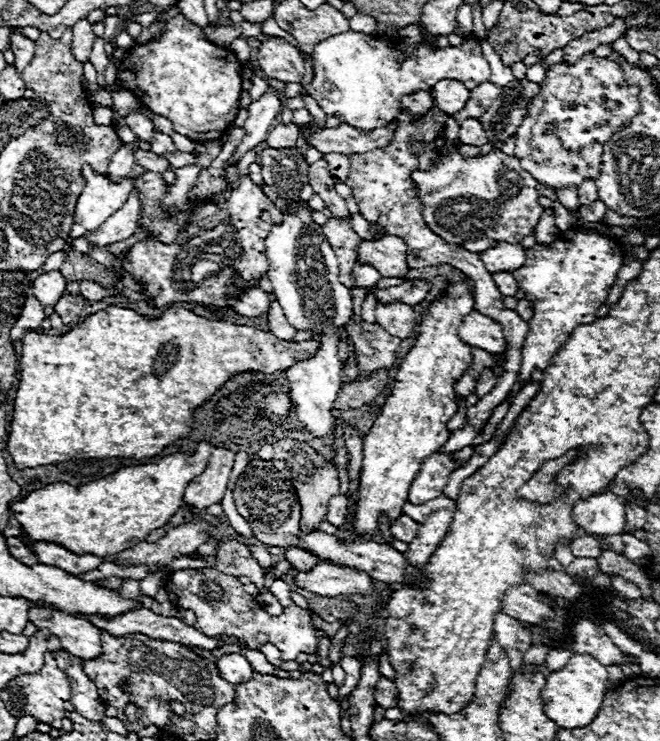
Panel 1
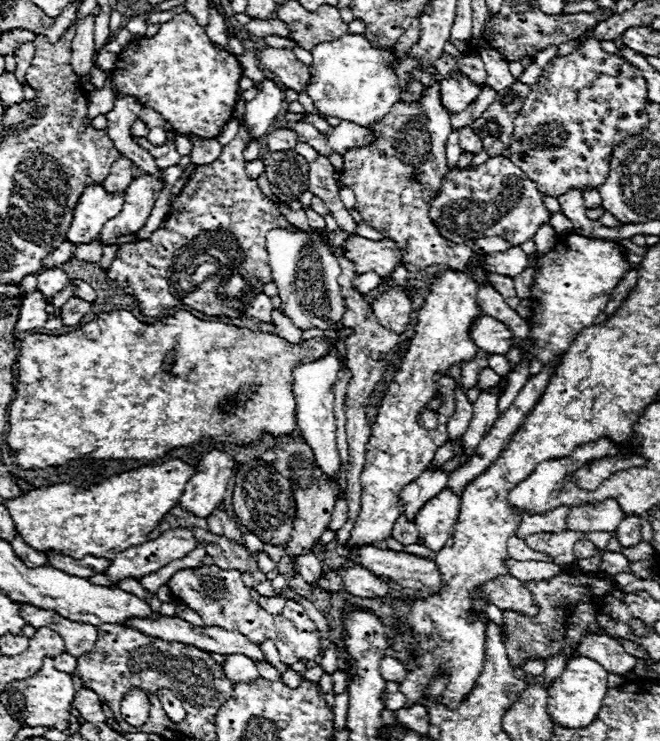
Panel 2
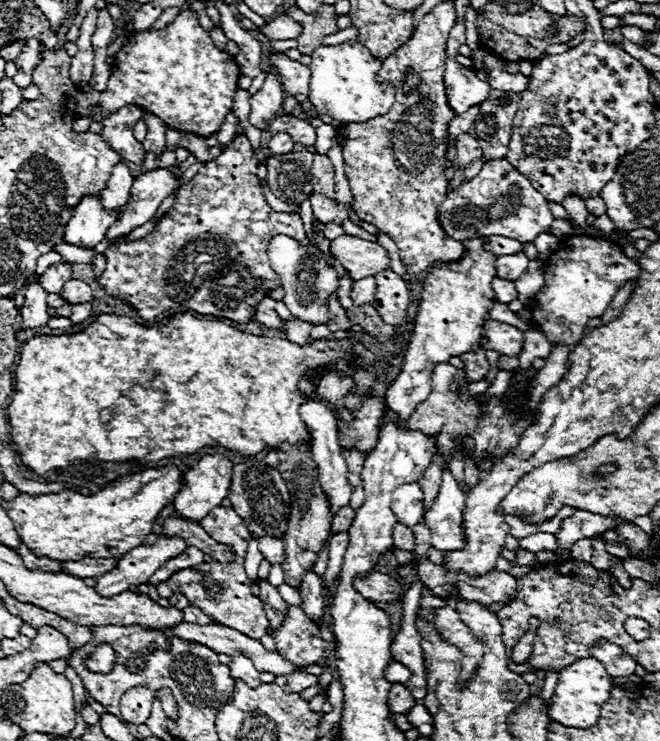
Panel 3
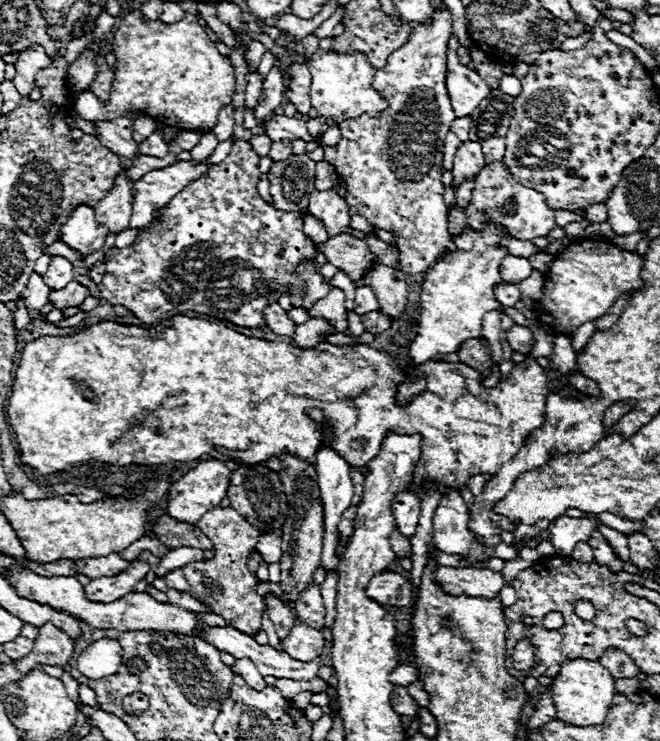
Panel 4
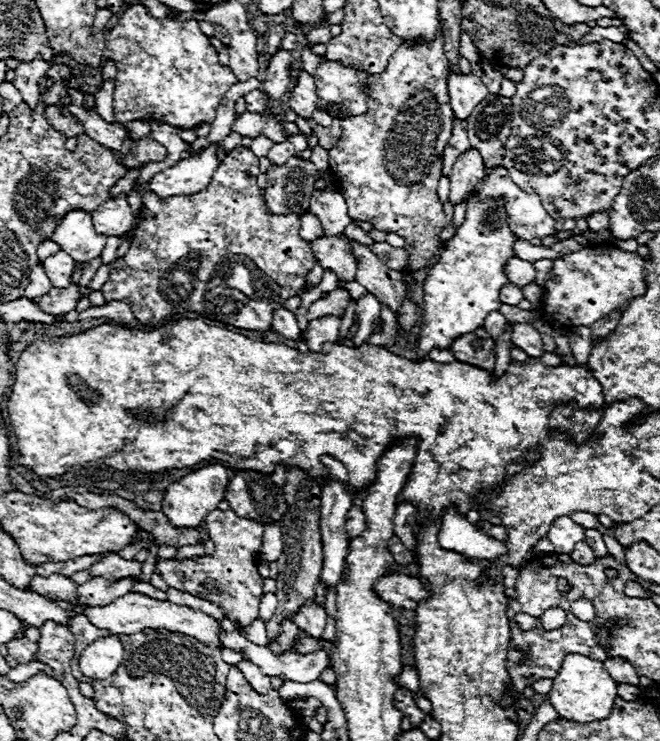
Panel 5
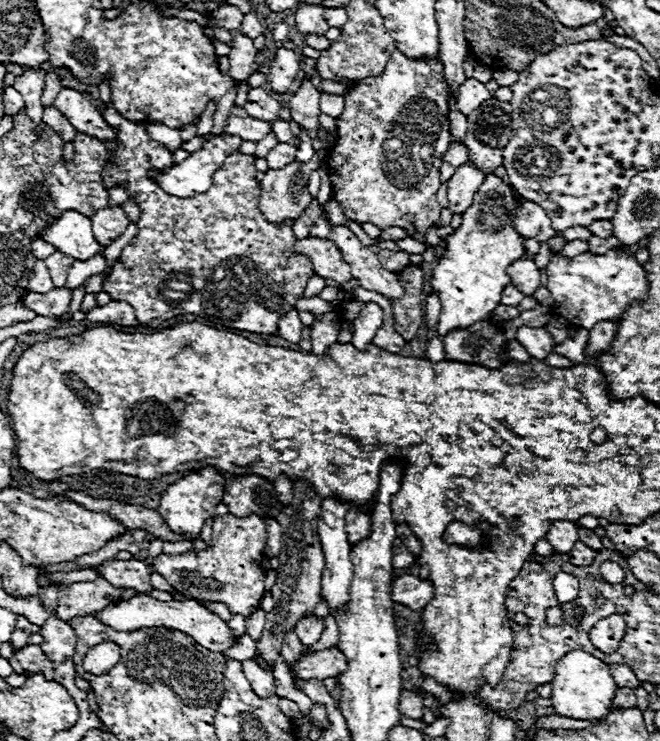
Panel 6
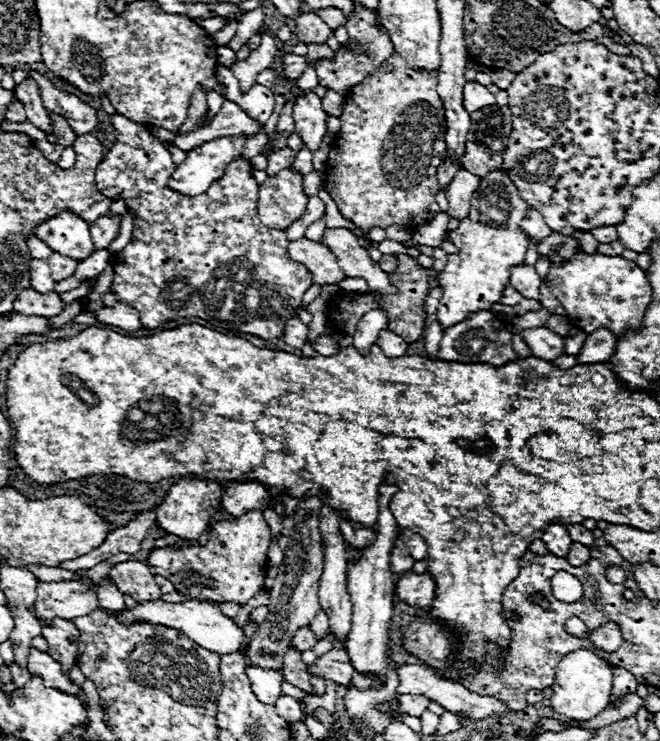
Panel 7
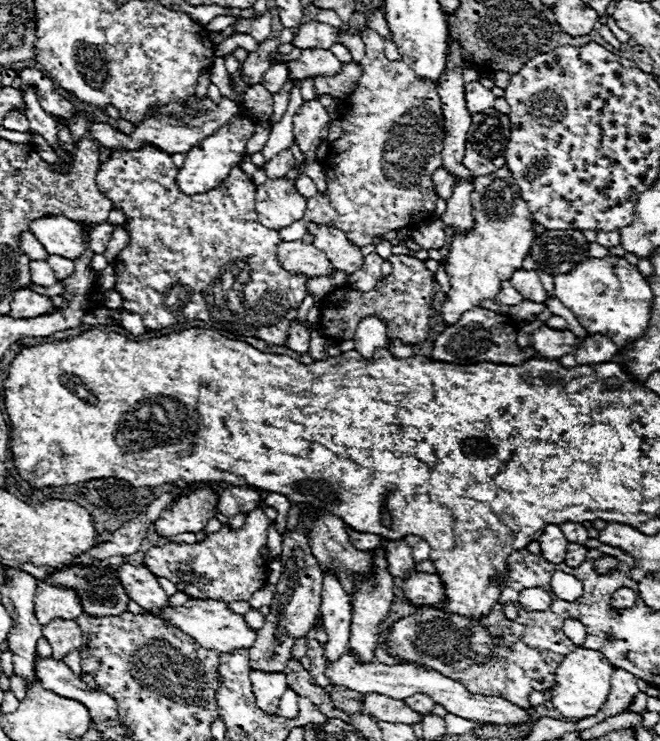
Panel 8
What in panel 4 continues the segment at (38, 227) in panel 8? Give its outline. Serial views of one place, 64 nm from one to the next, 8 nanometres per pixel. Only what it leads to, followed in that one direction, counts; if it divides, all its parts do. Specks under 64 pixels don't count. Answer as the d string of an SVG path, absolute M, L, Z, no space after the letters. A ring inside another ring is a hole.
M78 206L78 210L74 210L74 214L70 214L70 218L66 220L66 226L62 226L62 234L58 236L58 240L86 258L104 246L106 236L108 232L96 226L94 208Z

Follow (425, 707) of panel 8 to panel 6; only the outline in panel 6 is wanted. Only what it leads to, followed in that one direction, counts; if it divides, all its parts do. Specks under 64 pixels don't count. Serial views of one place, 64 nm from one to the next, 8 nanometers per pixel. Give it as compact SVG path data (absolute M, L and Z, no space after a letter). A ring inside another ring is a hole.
M402 690L400 694L400 710L404 716L408 718L416 718L420 720L422 718L422 710L424 710L424 698L414 694L414 692L408 692L408 690Z

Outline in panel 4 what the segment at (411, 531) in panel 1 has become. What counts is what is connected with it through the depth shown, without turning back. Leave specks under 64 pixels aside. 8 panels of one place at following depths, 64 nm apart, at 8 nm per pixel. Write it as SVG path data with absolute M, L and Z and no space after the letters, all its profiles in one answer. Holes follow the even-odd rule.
M394 530L394 534L390 536L390 546L392 546L396 558L410 558L412 546L410 546L410 542L398 530Z

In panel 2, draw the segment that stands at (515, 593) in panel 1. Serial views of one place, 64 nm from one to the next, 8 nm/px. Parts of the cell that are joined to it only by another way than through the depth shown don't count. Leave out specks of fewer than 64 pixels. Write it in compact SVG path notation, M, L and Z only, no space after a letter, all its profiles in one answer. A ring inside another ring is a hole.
M508 574L470 590L470 596L496 604L500 610L520 610L528 616L534 616L538 612L538 608L532 604L532 594L522 586L520 580Z

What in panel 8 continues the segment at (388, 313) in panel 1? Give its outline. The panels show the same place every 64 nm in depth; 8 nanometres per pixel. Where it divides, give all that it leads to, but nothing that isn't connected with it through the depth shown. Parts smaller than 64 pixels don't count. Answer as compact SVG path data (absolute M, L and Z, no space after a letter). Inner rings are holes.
M308 222L306 230L314 236L312 244L318 246L318 250L322 250L328 258L332 258L336 268L352 274L364 264L360 248L356 248L352 242L348 242L348 238L342 230L326 226L326 224L316 224L316 222Z

